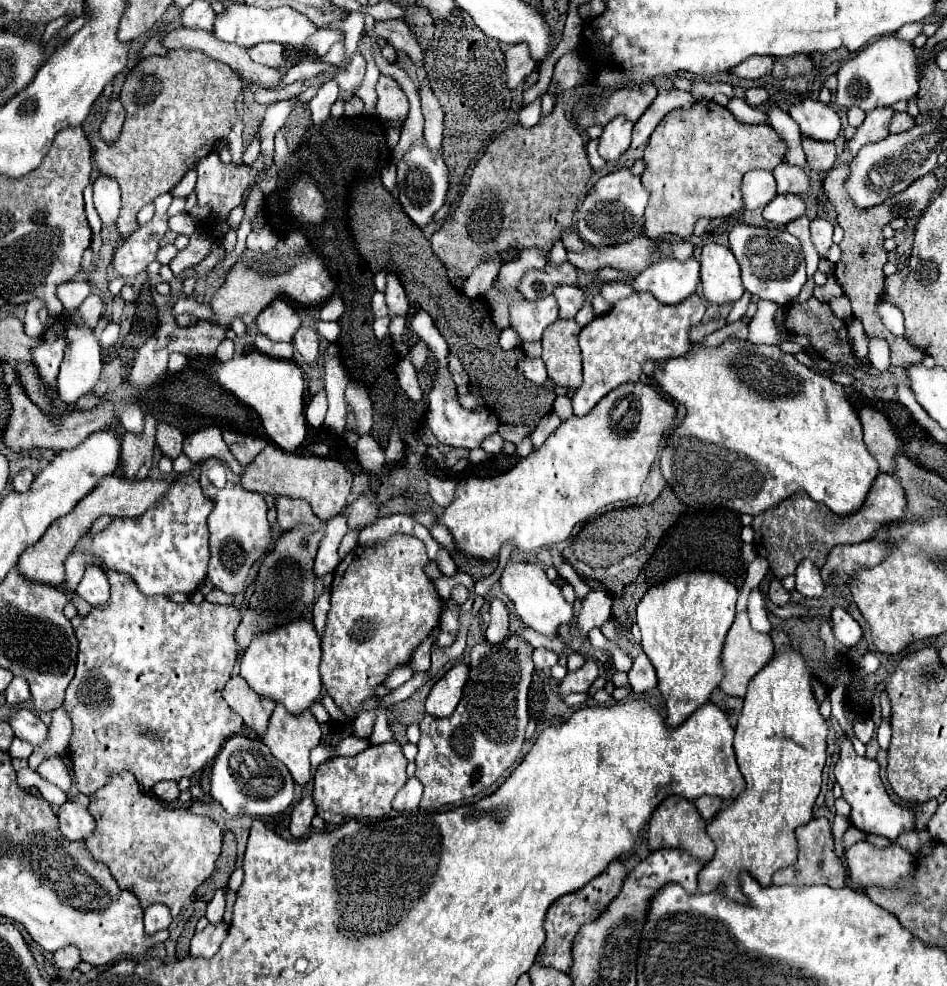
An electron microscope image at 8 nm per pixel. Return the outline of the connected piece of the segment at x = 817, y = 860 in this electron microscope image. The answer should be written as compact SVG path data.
M813 818L811 822L797 828L797 840L799 840L799 856L797 862L777 870L773 874L775 884L827 884L831 888L843 888L847 884L847 866L843 864L843 858L835 854L835 838L831 834L831 826L827 818Z

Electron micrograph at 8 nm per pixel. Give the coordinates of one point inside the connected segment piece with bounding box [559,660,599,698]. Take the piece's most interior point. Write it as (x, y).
(579, 681)

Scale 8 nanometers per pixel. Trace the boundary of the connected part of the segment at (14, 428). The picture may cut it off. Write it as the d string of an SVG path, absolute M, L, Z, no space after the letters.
M15 378L13 384L9 386L9 396L11 396L13 410L11 410L11 416L9 416L9 424L7 424L3 442L5 442L9 448L13 448L15 452L31 450L31 448L51 448L51 450L59 450L59 452L61 452L61 450L71 450L71 448L79 446L79 442L83 442L83 438L87 438L89 434L101 430L107 422L111 422L111 420L117 416L113 402L105 396L103 402L101 402L101 406L97 406L95 410L67 414L67 416L63 416L63 420L57 424L55 420L51 420L47 414L43 414L43 412L29 400L29 396L25 394L25 388L21 386L19 378Z

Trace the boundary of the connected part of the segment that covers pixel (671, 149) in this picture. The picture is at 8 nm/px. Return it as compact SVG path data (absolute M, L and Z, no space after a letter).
M701 100L701 102L695 102L695 106L691 110L675 110L671 114L667 114L659 126L653 130L649 142L647 142L647 148L645 148L645 156L643 160L647 162L647 170L643 172L643 184L647 186L651 198L649 198L649 206L647 206L647 214L645 214L645 234L649 238L661 238L665 234L673 234L673 236L679 236L681 240L687 240L691 234L693 234L693 226L695 222L701 218L701 216L709 216L709 218L727 218L735 212L739 212L743 208L743 198L741 198L741 178L745 172L749 170L755 170L755 168L765 168L765 170L773 170L775 166L779 166L779 162L785 158L787 154L787 144L785 140L773 130L771 124L743 124L739 122L725 106L719 106L711 100Z

